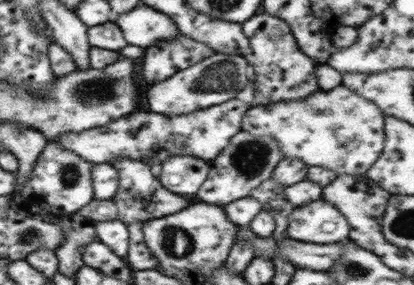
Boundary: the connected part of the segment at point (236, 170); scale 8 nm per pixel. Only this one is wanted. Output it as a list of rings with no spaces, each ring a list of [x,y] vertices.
[[[241,130],[212,161],[208,161],[209,173],[202,186],[195,192],[196,198],[208,204],[225,205],[250,196],[251,190],[271,178],[272,171],[284,157],[281,146],[271,136],[254,136]]]

